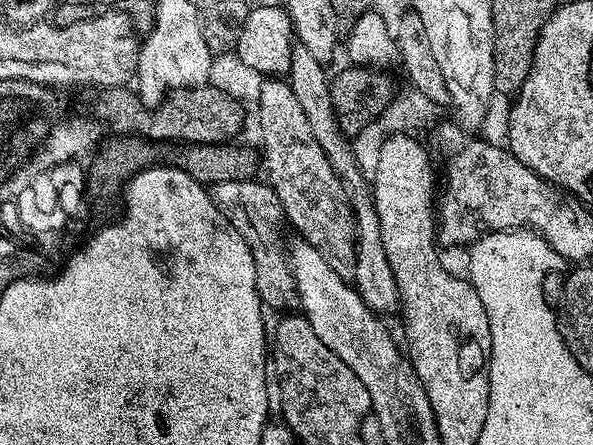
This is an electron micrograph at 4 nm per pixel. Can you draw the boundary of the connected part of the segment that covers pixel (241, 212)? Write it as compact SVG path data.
M252 178L215 183L209 188L210 199L240 233L240 237L244 237L252 253L252 261L256 265L256 293L262 299L263 308L274 313L290 313L298 307L298 290L288 266L287 244L282 244L284 216L280 197L276 197L269 182L258 182L257 178Z

